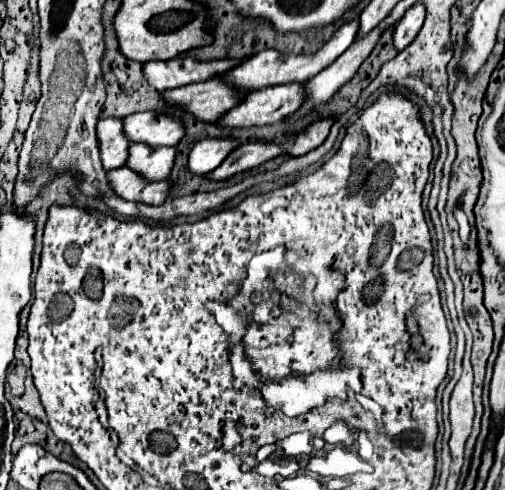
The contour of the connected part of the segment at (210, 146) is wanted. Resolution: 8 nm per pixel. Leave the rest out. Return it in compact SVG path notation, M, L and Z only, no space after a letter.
M203 139L197 141L189 153L187 167L193 175L205 175L221 165L221 161L237 147L231 139Z

